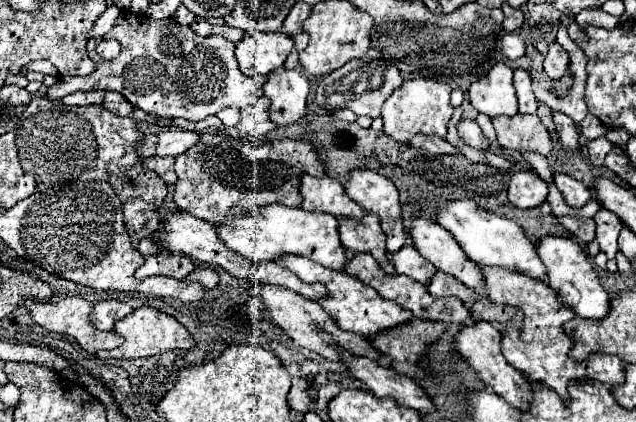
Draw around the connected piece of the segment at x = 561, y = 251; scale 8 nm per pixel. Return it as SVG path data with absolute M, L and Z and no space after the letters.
M546 235L536 243L536 253L542 259L542 263L546 265L546 283L548 283L550 289L556 291L558 299L566 307L570 307L578 317L602 319L604 315L608 315L610 295L600 285L598 275L588 261L588 255L584 255L582 251L584 249L570 237Z

